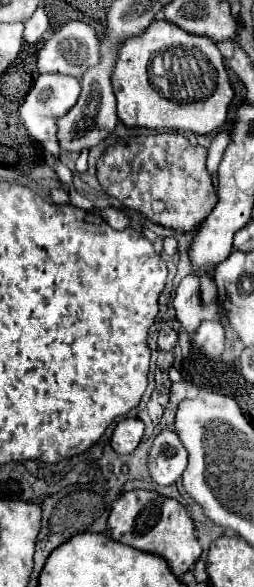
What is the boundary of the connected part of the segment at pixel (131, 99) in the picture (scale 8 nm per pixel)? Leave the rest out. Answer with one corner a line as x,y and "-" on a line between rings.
155,19
141,37
125,41
125,45
119,49
119,59
113,69
111,83
117,97
117,115
125,127
175,129
193,131
199,135
213,133
225,123
227,109
235,95
227,69
223,65
223,55
219,53
215,41
203,35
187,33
163,19

